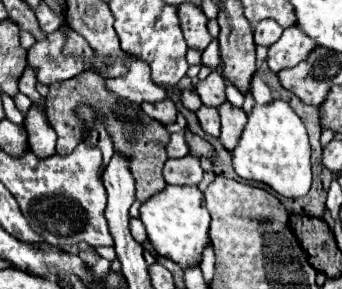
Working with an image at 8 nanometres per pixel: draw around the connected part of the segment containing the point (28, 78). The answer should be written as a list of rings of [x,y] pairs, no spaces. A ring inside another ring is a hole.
[[[26,68],[24,74],[22,74],[22,78],[20,78],[20,92],[22,92],[24,96],[28,96],[28,98],[32,100],[32,104],[42,110],[44,98],[42,98],[34,88],[36,88],[36,76],[32,74],[32,68]]]

